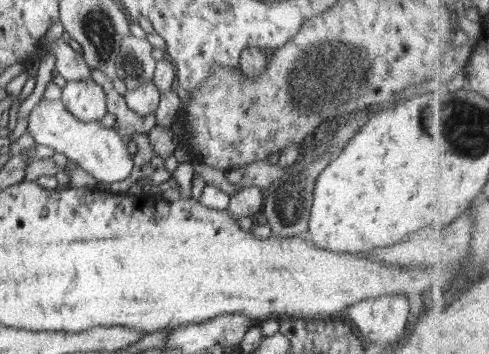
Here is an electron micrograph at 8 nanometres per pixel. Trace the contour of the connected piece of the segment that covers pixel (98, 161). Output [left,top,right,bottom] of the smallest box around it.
[28,98,134,186]

